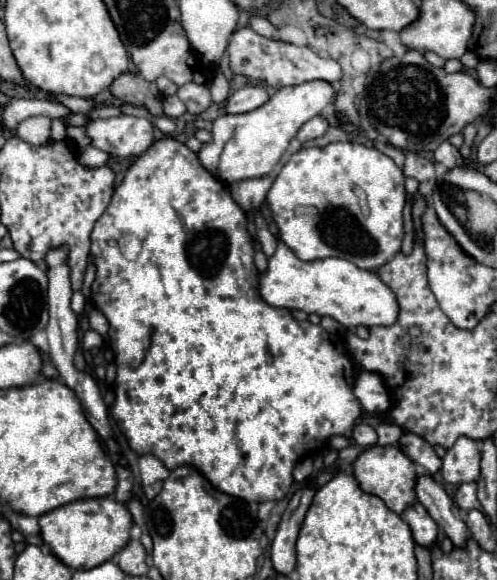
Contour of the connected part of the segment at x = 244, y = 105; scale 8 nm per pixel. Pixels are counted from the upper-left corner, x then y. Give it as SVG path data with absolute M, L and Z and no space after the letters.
M246 85L238 91L234 91L226 101L226 113L248 113L258 109L268 101L266 89L260 85Z

